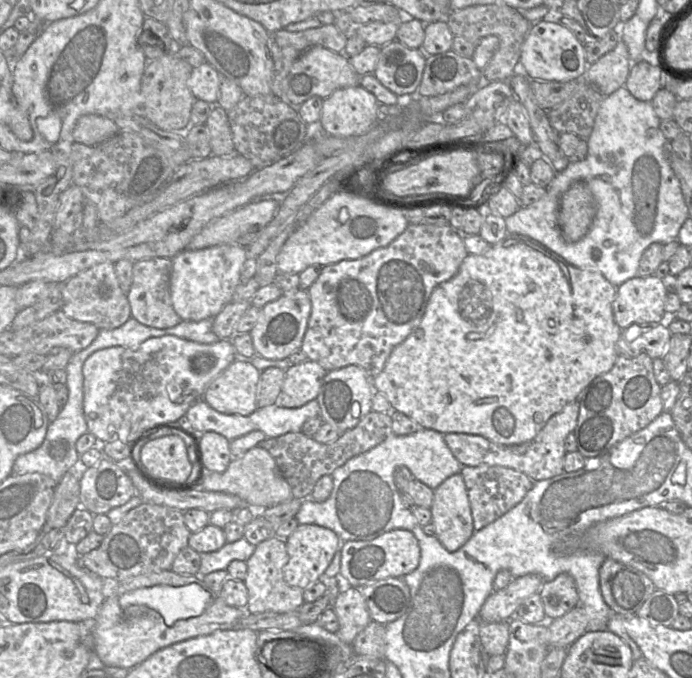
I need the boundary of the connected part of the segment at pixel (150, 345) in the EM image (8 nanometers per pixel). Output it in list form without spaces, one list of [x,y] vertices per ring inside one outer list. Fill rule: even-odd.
[[[165,335],[161,337],[151,337],[145,340],[136,350],[131,350],[122,346],[104,348],[91,354],[83,365],[83,390],[84,390],[84,418],[87,423],[88,432],[95,435],[100,442],[111,442],[120,440],[125,442],[136,437],[142,430],[159,424],[163,421],[177,422],[177,420],[185,415],[188,409],[203,394],[207,386],[214,380],[223,370],[225,370],[236,359],[236,350],[230,339],[220,339],[211,344],[201,344],[194,341],[186,340],[174,335]]]

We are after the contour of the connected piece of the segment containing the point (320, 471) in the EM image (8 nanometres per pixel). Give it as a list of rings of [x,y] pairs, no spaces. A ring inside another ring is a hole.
[[[372,410],[355,427],[343,432],[338,439],[330,443],[317,442],[300,431],[267,438],[257,446],[267,450],[275,459],[282,476],[291,487],[293,497],[305,500],[310,497],[315,484],[322,476],[331,475],[349,459],[369,451],[392,434],[391,413]]]

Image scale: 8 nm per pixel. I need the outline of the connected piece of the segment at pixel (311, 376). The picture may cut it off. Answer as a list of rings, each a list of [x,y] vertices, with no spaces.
[[[305,360],[285,370],[277,402],[282,407],[299,408],[317,398],[327,371],[317,362]]]

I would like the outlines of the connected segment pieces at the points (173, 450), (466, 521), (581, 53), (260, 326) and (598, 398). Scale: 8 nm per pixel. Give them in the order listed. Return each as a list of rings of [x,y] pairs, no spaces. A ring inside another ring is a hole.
[[[178,436],[160,437],[147,442],[140,453],[144,478],[161,484],[185,483],[191,472],[186,449],[184,441]]]
[[[460,473],[448,477],[434,489],[430,510],[434,535],[450,552],[461,548],[475,531],[467,489]]]
[[[559,22],[532,23],[522,45],[519,70],[531,80],[569,82],[583,78],[587,70],[584,45]]]
[[[307,290],[283,292],[275,301],[265,304],[254,328],[249,332],[256,354],[270,360],[288,358],[301,348],[311,313],[311,300]]]
[[[646,354],[636,357],[618,355],[612,369],[596,377],[576,400],[580,408],[573,433],[578,451],[585,458],[604,454],[663,412],[661,386],[654,376],[653,359]]]

